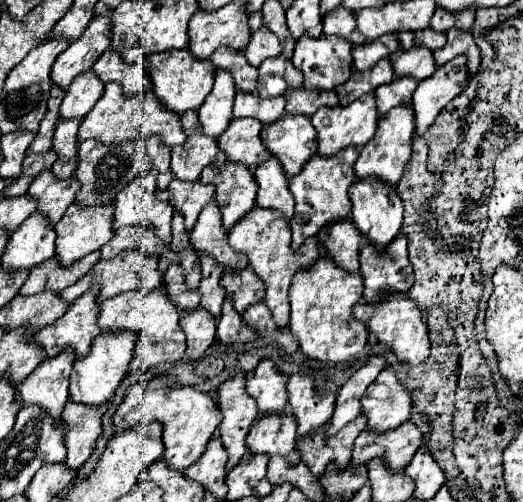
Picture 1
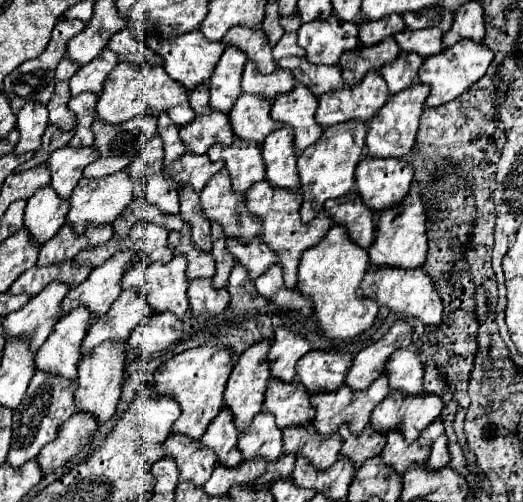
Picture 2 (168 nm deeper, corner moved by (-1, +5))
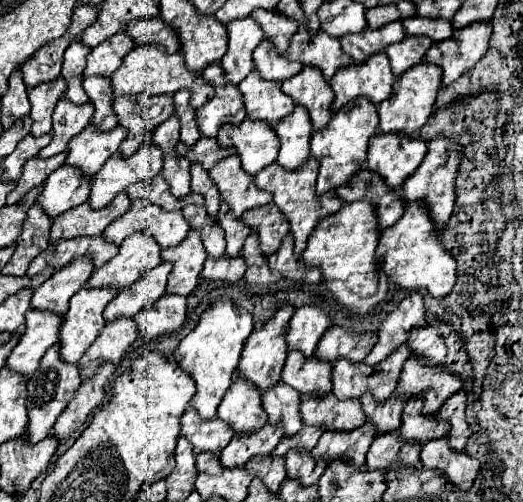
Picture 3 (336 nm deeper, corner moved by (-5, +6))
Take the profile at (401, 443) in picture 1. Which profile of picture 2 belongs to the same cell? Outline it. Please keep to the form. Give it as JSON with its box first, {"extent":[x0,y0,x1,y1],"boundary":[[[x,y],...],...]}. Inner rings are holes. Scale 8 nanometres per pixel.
{"extent":[370,394,444,442],"boundary":[[[388,394],[372,412],[370,424],[380,432],[398,428],[406,442],[416,442],[420,432],[440,416],[444,402],[436,394],[412,394],[412,398],[400,398],[400,394]]]}

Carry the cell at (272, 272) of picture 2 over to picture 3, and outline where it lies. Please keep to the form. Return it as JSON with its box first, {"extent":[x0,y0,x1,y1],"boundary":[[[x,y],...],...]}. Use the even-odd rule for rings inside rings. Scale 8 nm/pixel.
{"extent":[268,235,322,285],"boundary":[[[286,235],[280,249],[268,257],[270,271],[278,271],[286,279],[306,279],[306,285],[312,285],[312,279],[322,279],[318,269],[308,269],[300,261],[296,261],[292,247],[294,247],[292,235]]]}

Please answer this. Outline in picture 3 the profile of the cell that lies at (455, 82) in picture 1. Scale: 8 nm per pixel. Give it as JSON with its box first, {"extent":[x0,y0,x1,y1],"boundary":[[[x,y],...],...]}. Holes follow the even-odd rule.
{"extent":[424,25,492,87],"boundary":[[[470,25],[468,29],[458,29],[450,39],[432,43],[424,61],[438,65],[444,73],[442,87],[462,77],[472,65],[476,65],[484,53],[488,53],[488,43],[492,35],[492,25]]]}

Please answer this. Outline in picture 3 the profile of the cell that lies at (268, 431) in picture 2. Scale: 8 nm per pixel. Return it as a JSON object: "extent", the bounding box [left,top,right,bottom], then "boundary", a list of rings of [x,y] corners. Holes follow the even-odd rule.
{"extent":[262,385,300,437],"boundary":[[[276,385],[268,393],[262,395],[262,407],[268,415],[270,425],[282,425],[284,435],[292,437],[296,435],[300,425],[300,395],[294,389],[288,389],[288,385]]]}

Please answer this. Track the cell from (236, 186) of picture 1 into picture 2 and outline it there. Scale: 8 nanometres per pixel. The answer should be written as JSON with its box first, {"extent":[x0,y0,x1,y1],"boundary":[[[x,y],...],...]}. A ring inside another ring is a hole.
{"extent":[208,142,264,192],"boundary":[[[232,142],[232,146],[214,146],[208,150],[210,160],[224,160],[230,178],[232,178],[232,186],[238,192],[246,192],[252,184],[264,180],[264,160],[260,158],[260,146],[252,146],[252,142]]]}

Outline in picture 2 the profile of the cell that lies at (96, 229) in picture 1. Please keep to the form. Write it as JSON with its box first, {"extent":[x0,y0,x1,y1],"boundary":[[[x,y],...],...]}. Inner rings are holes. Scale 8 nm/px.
{"extent":[66,168,134,234],"boundary":[[[128,168],[120,170],[120,174],[110,174],[108,178],[94,178],[94,180],[82,178],[70,196],[72,206],[66,222],[70,222],[78,234],[86,230],[86,224],[96,224],[96,226],[112,224],[116,216],[130,204],[132,198],[134,198],[134,176],[128,172]]]}

